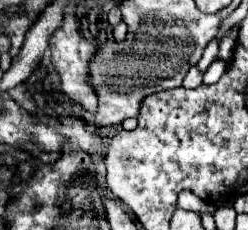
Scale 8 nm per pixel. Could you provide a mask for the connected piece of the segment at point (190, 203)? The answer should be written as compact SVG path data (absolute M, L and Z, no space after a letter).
M180 192L180 208L188 210L188 212L196 212L196 214L214 214L216 206L210 204L202 204L202 200L198 196L194 196L192 192Z

